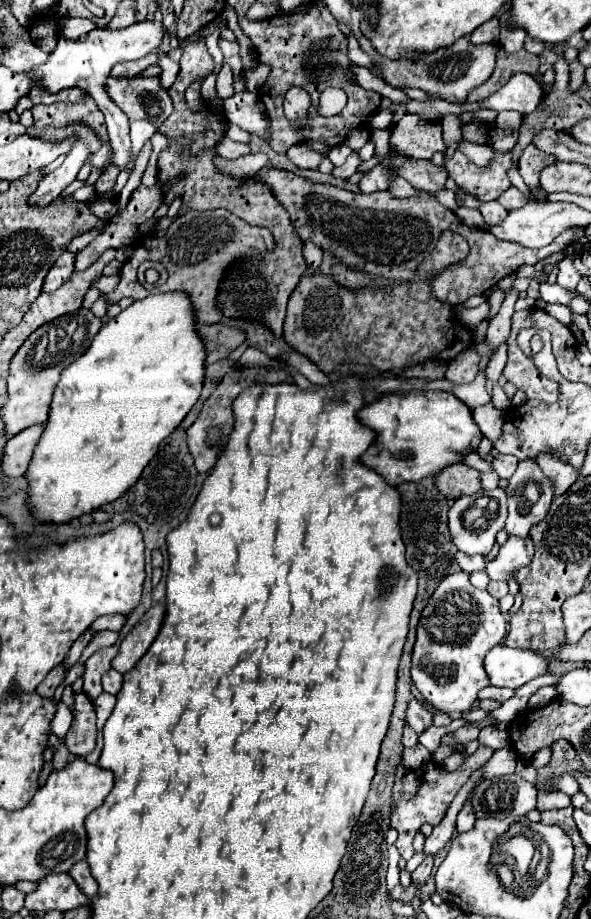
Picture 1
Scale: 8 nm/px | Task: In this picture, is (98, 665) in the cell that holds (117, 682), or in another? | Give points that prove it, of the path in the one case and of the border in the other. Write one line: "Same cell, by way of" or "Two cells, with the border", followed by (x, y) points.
Two cells, with the border (104, 691), (102, 687), (103, 674), (112, 669)

